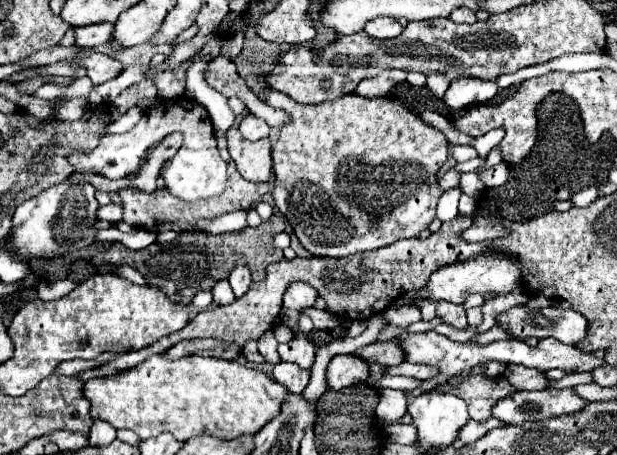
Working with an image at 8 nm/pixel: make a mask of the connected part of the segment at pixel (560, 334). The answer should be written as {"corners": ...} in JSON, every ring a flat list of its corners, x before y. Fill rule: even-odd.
{"corners":[[512,307,498,315,498,323,504,325,514,337,554,337,562,343,576,345,588,337,590,323,574,309,560,309,560,307,546,307,528,311,522,307]]}

